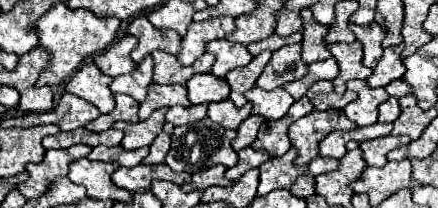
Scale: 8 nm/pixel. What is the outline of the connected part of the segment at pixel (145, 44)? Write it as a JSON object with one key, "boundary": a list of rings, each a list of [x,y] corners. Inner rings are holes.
{"boundary":[[[136,16],[128,24],[128,34],[138,38],[138,46],[130,54],[136,64],[140,64],[142,58],[154,50],[170,54],[178,54],[180,50],[180,36],[174,30],[156,30],[146,16]]]}

